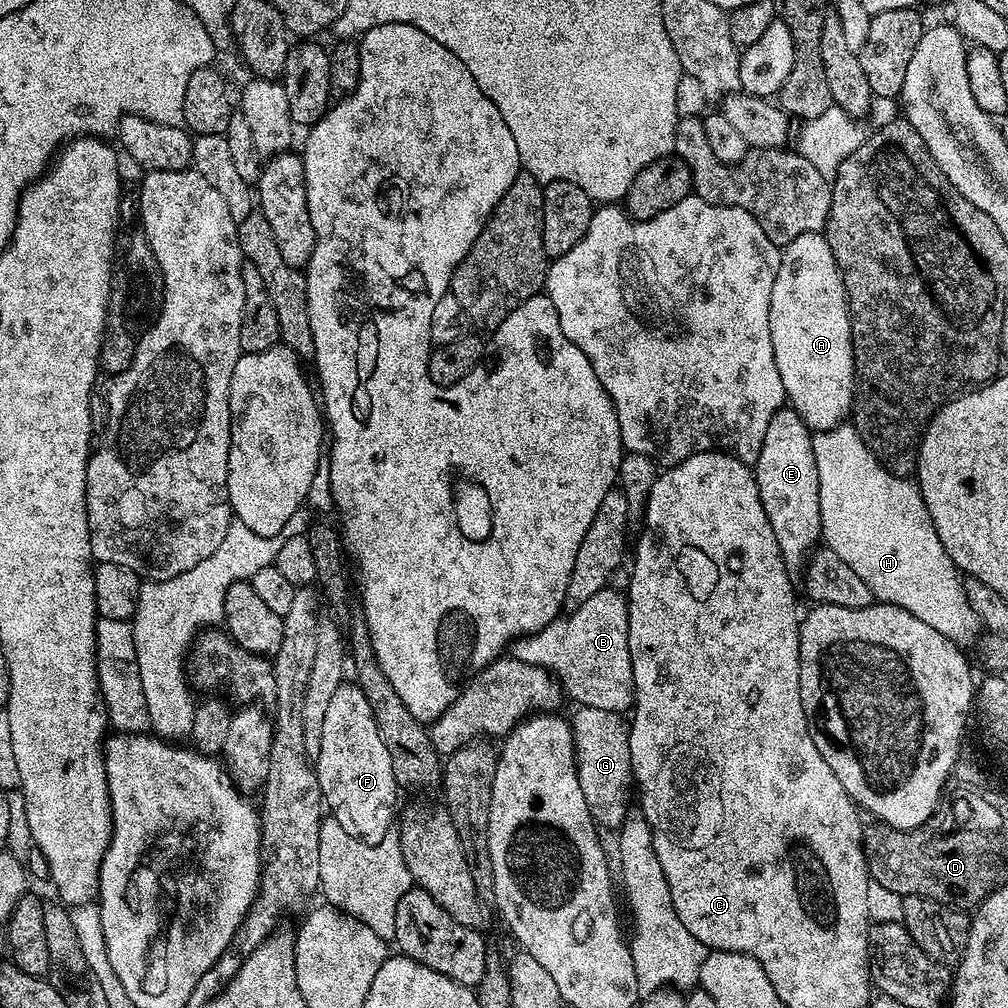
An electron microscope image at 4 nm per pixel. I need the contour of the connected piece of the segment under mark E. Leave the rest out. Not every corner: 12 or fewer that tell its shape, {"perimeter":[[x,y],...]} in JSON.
{"perimeter":[[770,418],[754,465],[784,565],[801,575],[821,539],[813,433]]}

